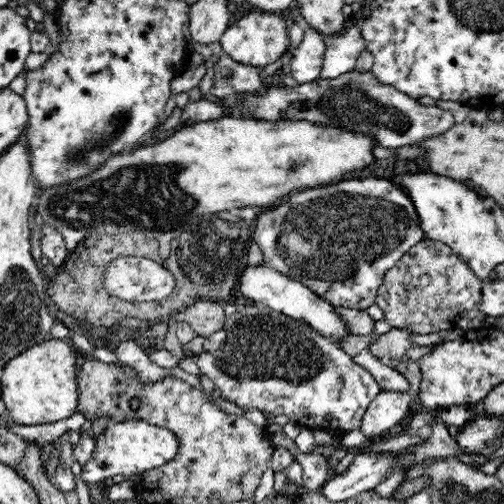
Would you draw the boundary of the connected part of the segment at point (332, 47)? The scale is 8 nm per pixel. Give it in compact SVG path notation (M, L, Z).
M354 24L346 27L340 36L326 39L321 78L338 78L340 74L354 70L357 58L365 48L362 34Z

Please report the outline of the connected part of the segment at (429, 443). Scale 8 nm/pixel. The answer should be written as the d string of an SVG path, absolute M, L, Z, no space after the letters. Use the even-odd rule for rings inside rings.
M436 420L431 425L431 434L424 443L410 446L406 453L413 456L413 465L421 464L429 458L442 458L464 454L462 448L458 445L452 427L446 425L443 420Z

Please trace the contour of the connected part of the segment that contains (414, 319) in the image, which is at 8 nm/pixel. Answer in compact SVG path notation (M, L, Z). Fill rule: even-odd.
M426 238L418 242L386 272L378 288L377 304L384 312L386 322L396 328L406 328L425 335L452 330L464 324L464 315L482 302L483 279L479 279L450 246Z

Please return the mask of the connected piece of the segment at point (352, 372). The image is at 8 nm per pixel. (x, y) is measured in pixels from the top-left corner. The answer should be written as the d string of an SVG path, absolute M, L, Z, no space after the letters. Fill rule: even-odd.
M259 304L246 305L240 312L226 316L224 326L205 337L202 352L197 356L201 374L212 380L217 394L224 399L274 416L284 414L300 427L328 430L335 437L359 430L366 409L382 391L376 379L338 344L316 333L307 324Z

